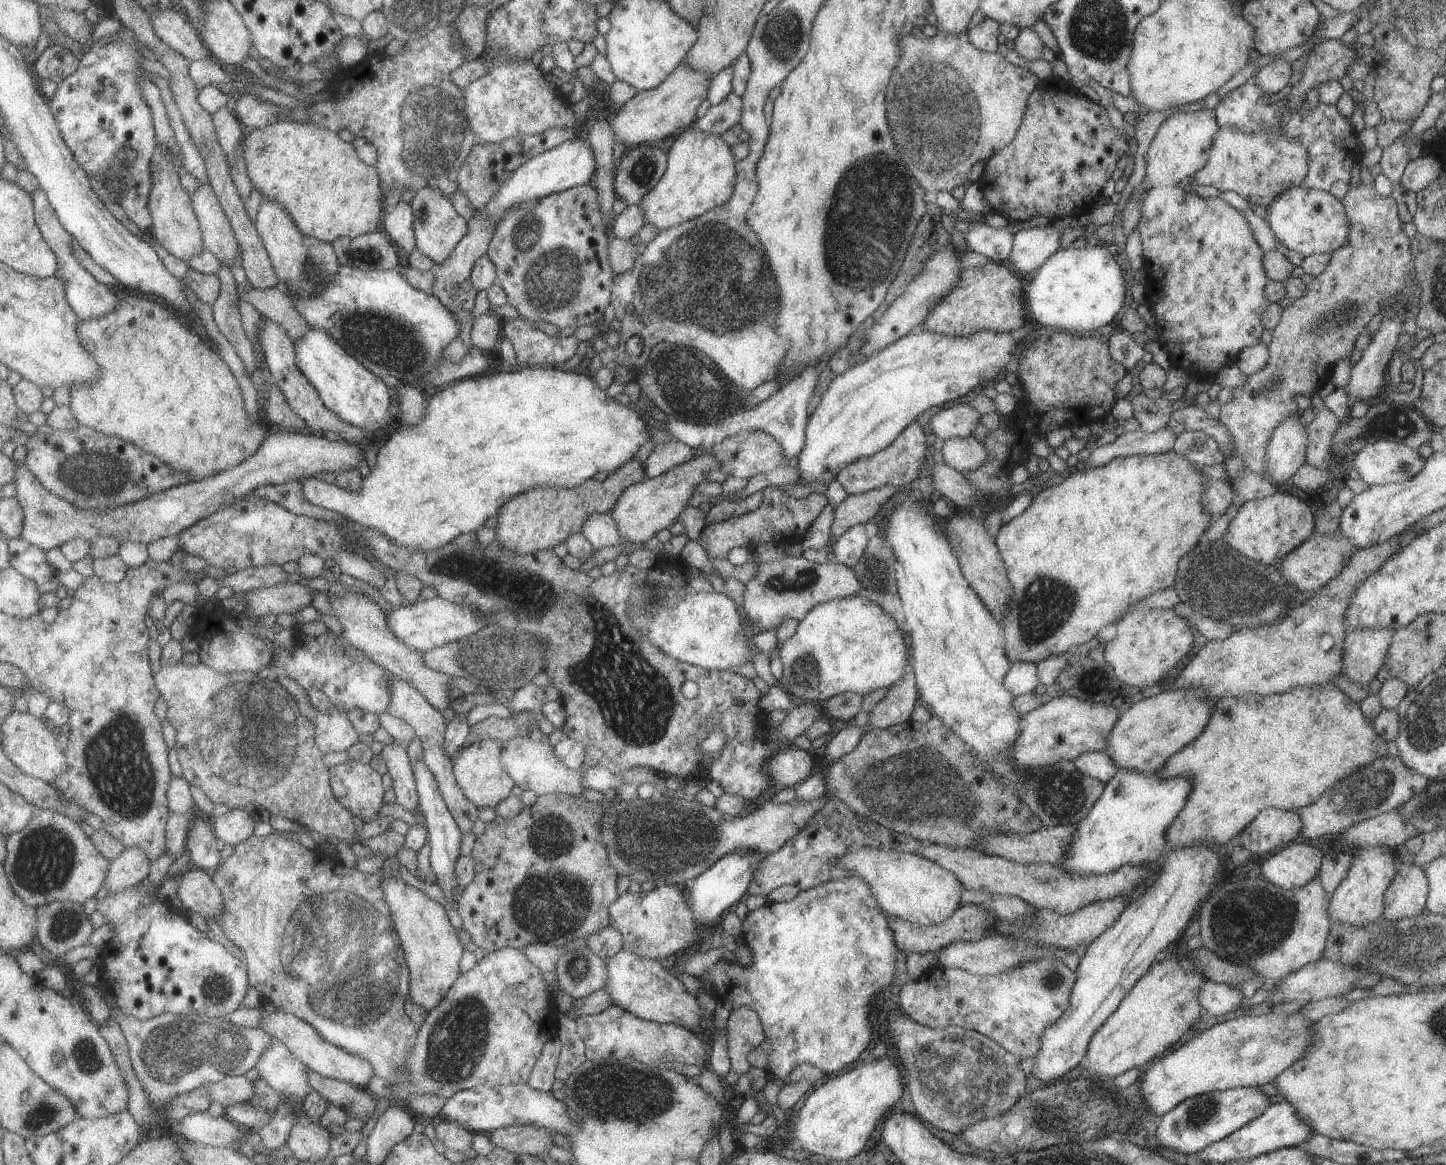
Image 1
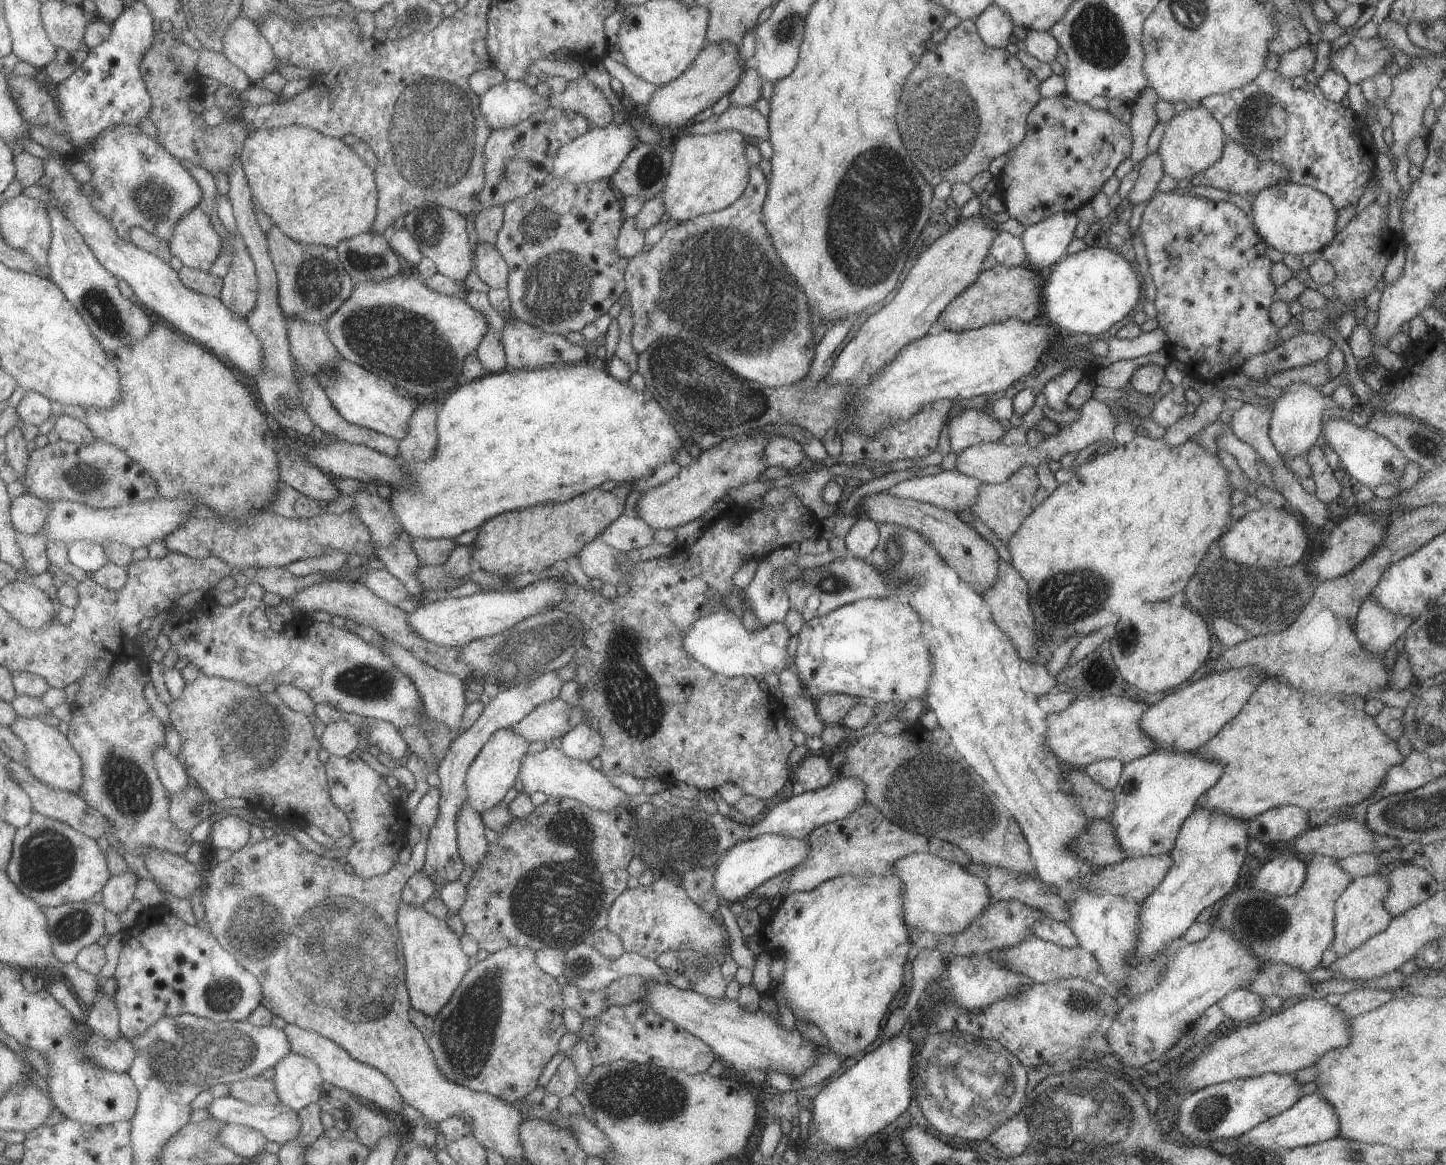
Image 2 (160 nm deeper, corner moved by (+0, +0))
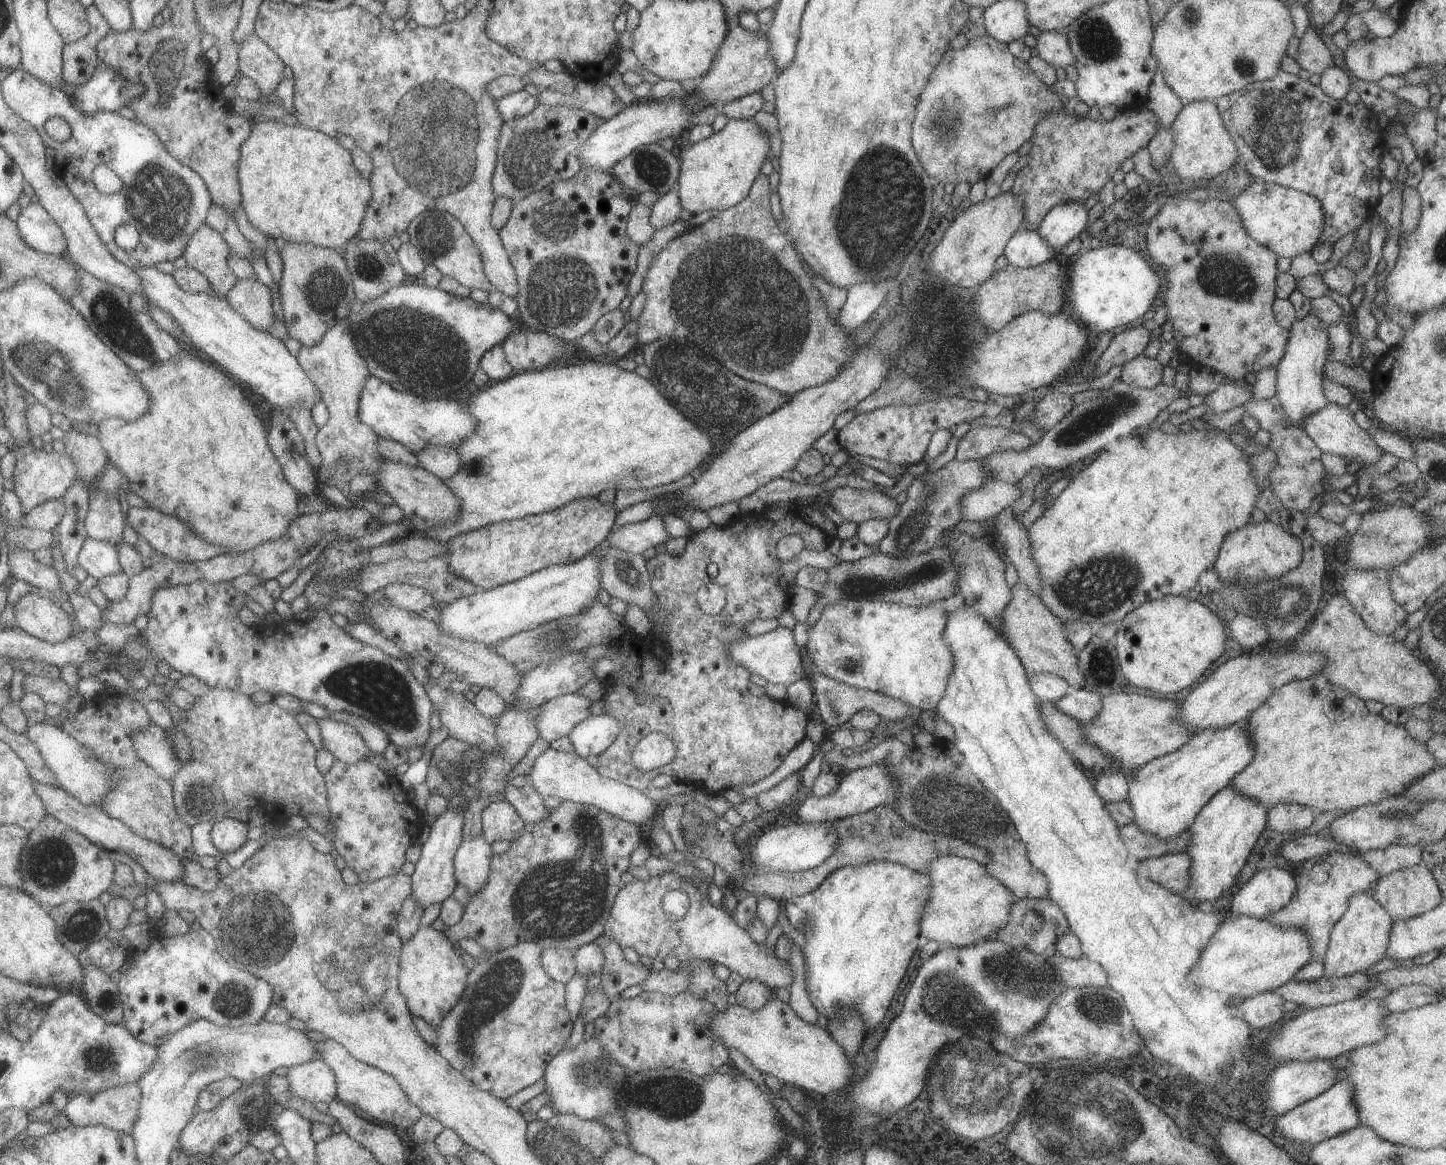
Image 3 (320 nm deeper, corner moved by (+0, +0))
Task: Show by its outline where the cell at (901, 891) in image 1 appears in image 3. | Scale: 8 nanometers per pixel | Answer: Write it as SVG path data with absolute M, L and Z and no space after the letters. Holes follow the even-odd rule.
M955 855L940 856L930 862L926 874L930 876L930 898L920 920L920 930L928 941L937 941L949 947L979 944L985 939L996 937L996 932L1010 920L1010 908L1016 897L1002 882L991 876L982 864Z

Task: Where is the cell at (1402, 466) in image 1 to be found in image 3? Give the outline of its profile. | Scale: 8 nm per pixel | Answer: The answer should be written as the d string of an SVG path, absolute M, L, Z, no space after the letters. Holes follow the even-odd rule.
M1330 402L1314 416L1308 416L1304 422L1304 431L1311 440L1320 448L1321 453L1342 456L1348 463L1357 462L1361 466L1373 465L1384 455L1384 451L1376 444L1373 437L1360 428L1354 420L1353 413L1346 406Z

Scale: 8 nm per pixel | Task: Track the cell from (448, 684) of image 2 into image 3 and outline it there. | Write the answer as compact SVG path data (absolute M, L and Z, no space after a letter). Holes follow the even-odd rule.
M430 682L424 686L430 702L432 702L433 711L438 713L442 725L448 729L450 737L462 740L471 746L478 746L482 753L494 752L498 748L498 740L496 740L496 721L491 717L483 716L476 710L473 702L466 700L461 692L454 692L447 688L446 684Z

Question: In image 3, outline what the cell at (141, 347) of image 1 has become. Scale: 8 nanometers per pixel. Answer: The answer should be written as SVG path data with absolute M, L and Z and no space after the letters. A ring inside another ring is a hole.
M182 350L180 354L172 356L170 360L166 360L164 364L160 364L158 369L151 371L136 371L138 378L142 378L142 382L146 382L146 388L150 388L150 392L154 392L154 412L150 412L150 416L142 414L142 420L124 420L124 418L106 418L99 425L99 438L104 442L104 447L109 453L109 458L114 462L114 466L122 468L122 472L126 472L126 476L130 478L132 490L134 494L146 501L146 504L152 509L162 510L165 514L180 518L190 530L194 530L198 536L202 536L202 540L212 542L212 544L220 544L232 553L244 553L252 550L254 546L268 542L268 540L276 540L282 538L286 534L286 528L290 526L296 518L298 518L298 504L300 504L301 495L290 486L284 478L280 462L272 453L268 445L269 431L264 427L264 422L256 416L253 404L245 397L243 389L240 388L238 382L225 373L223 369L212 364L204 364L196 354L188 354L186 350Z

